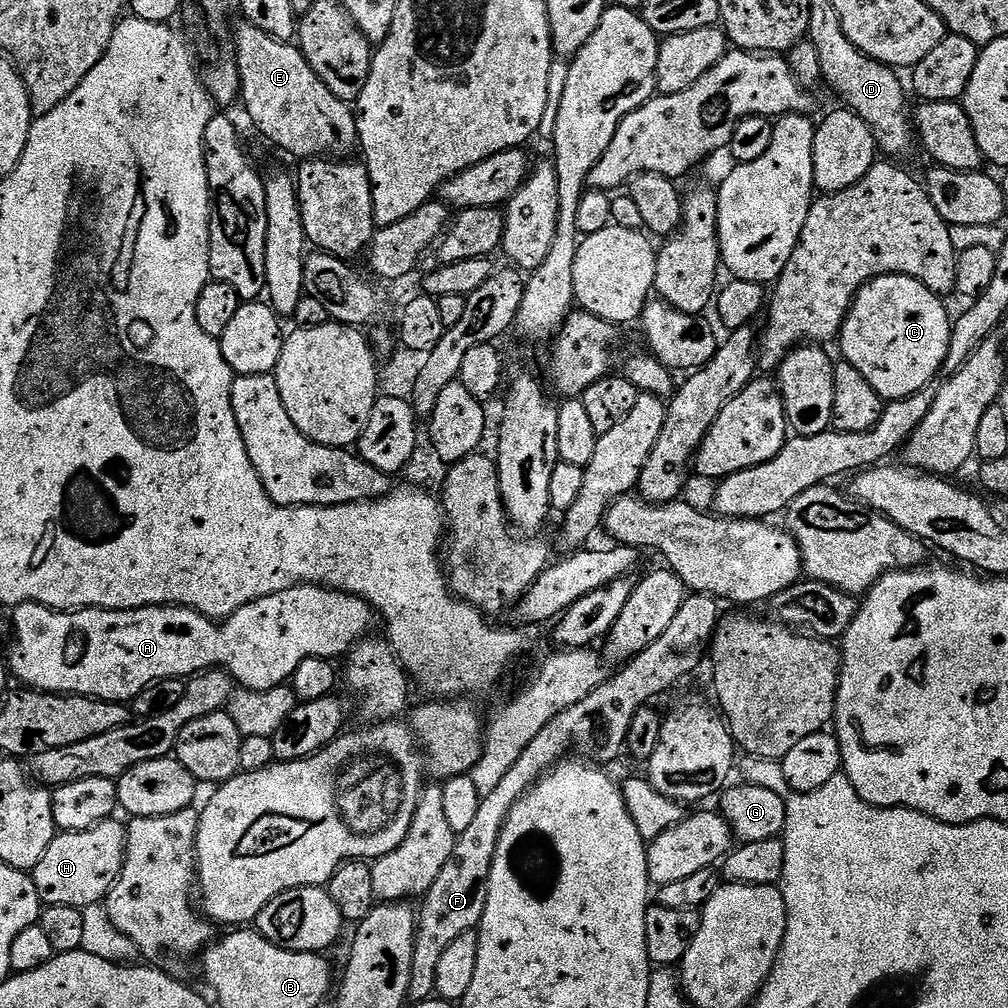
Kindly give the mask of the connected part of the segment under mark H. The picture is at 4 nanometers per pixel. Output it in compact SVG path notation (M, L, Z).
M116 818L104 820L98 826L81 832L60 832L50 842L50 846L46 846L46 854L42 854L42 862L38 862L38 866L30 873L41 901L45 905L74 906L83 910L91 904L101 903L107 897L118 878L120 867L124 865L126 828L123 823L119 824L118 820Z

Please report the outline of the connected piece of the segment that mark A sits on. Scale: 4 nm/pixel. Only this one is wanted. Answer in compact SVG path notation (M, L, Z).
M299 584L296 588L282 590L278 594L270 594L266 598L258 598L246 606L242 606L225 620L209 620L200 612L189 608L177 608L166 604L159 604L157 608L131 608L130 610L110 610L109 608L78 608L71 612L58 612L54 608L47 608L41 604L17 604L11 609L12 628L16 631L16 641L12 644L12 656L10 655L10 672L13 677L21 680L21 685L38 692L58 692L74 696L92 696L95 700L114 700L117 702L130 702L146 686L150 686L159 680L165 680L171 676L177 678L191 678L197 672L209 670L223 670L232 677L233 681L241 689L250 692L261 692L287 685L291 681L294 670L298 670L298 662L313 656L323 660L332 660L336 656L343 657L345 653L356 647L361 640L369 635L368 627L374 620L374 610L364 600L357 596L351 596L348 592L337 592L318 584Z

